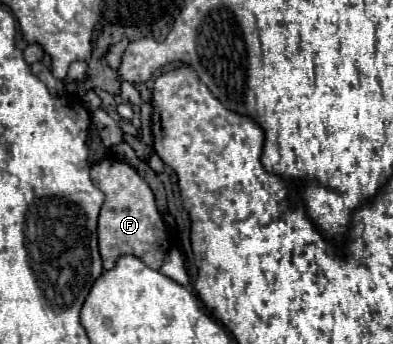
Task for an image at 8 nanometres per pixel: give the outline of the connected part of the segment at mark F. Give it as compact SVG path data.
M103 159L91 169L91 179L97 189L105 193L105 203L99 213L99 251L103 259L103 269L113 269L119 257L135 255L151 269L163 265L163 257L169 251L169 237L165 223L157 211L151 187L139 177L139 173L121 159Z

